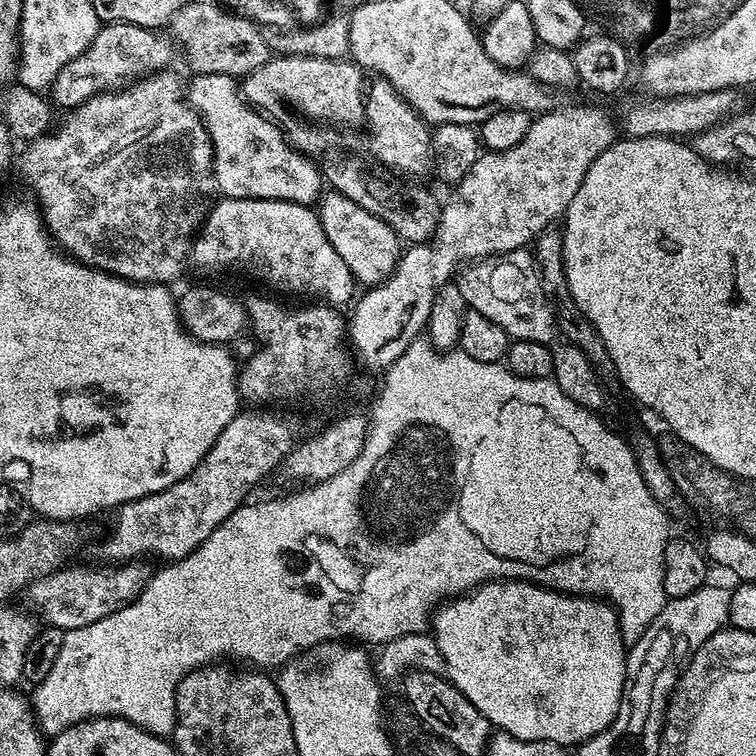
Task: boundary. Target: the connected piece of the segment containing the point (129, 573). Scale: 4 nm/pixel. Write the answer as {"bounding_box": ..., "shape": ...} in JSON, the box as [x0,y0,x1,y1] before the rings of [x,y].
{"bounding_box":[26,562,150,633],"shape":[[[120,562],[115,566],[104,566],[108,568],[72,568],[73,566],[65,566],[59,571],[49,574],[43,580],[36,580],[26,588],[26,594],[32,599],[32,604],[38,611],[44,612],[44,616],[49,625],[53,628],[60,628],[64,633],[81,628],[82,626],[90,626],[90,622],[98,622],[102,618],[106,618],[110,614],[114,614],[125,604],[131,604],[140,591],[144,589],[145,584],[150,579],[150,571],[144,562]]]}

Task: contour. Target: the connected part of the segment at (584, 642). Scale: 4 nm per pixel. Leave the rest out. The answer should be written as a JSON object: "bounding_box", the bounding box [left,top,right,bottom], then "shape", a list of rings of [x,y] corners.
{"bounding_box":[430,580,626,746],"shape":[[[523,580],[485,582],[471,594],[461,594],[441,603],[431,617],[430,635],[440,654],[443,671],[447,679],[452,681],[452,685],[488,719],[493,729],[508,732],[519,740],[545,740],[561,746],[569,746],[568,744],[580,746],[584,741],[608,729],[616,720],[620,706],[624,702],[626,645],[623,636],[620,635],[620,620],[616,616],[616,610],[603,599],[565,594]]]}

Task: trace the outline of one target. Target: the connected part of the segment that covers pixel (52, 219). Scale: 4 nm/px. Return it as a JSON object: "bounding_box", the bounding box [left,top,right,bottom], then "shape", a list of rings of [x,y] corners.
{"bounding_box":[20,70,214,285],"shape":[[[161,70],[137,79],[119,90],[101,92],[100,95],[71,109],[65,116],[68,117],[61,124],[59,121],[47,134],[31,141],[25,147],[28,149],[20,160],[20,172],[24,175],[29,190],[36,195],[35,203],[42,213],[44,227],[50,233],[51,239],[71,259],[99,268],[100,271],[107,272],[109,276],[118,276],[121,280],[131,280],[137,284],[171,285],[171,280],[183,270],[184,264],[186,268],[192,241],[196,233],[200,231],[204,217],[208,215],[214,203],[213,197],[208,197],[211,192],[214,192],[212,141],[197,109],[186,99],[185,85],[183,83],[180,85],[179,78],[172,73],[172,70]]]}

